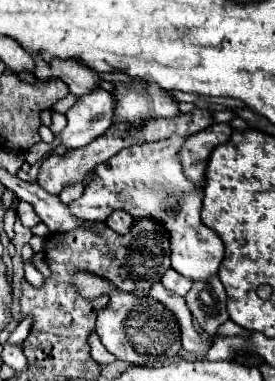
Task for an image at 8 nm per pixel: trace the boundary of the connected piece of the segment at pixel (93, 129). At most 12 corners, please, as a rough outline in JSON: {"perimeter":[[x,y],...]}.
{"perimeter":[[104,88],[80,96],[58,136],[68,150],[112,126],[114,100]]}

